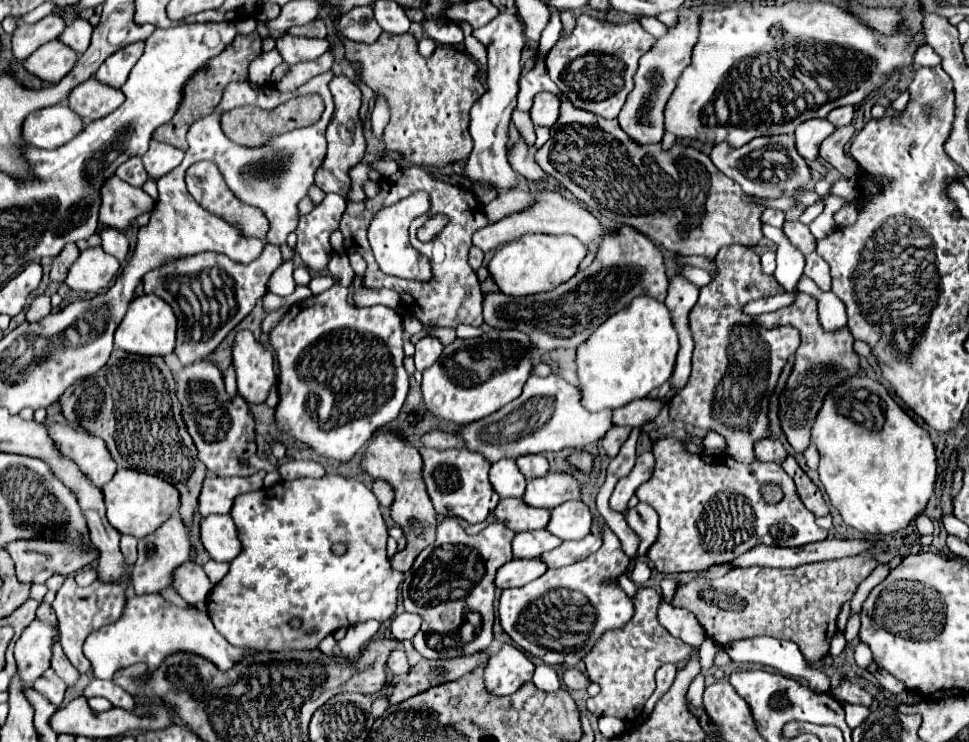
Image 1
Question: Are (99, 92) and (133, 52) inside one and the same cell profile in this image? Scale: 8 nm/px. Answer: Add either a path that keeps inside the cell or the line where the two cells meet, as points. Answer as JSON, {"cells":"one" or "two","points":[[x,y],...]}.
{"cells":"two","points":[[94,76],[94,78],[97,78],[101,83],[106,83],[107,85],[110,85],[114,88],[121,88]]}

